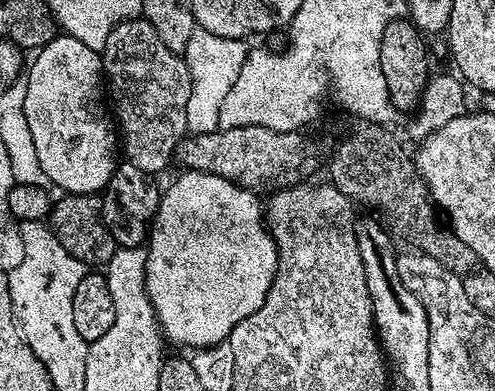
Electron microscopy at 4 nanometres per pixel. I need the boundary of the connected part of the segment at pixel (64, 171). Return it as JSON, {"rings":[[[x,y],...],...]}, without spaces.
{"rings":[[[61,32],[36,51],[34,58],[37,59],[30,70],[28,67],[25,78],[27,100],[23,100],[23,112],[27,112],[31,140],[35,144],[35,153],[39,155],[36,165],[65,194],[97,194],[104,191],[119,161],[119,138],[103,93],[100,53],[87,48],[83,40],[75,40],[70,34]]]}

